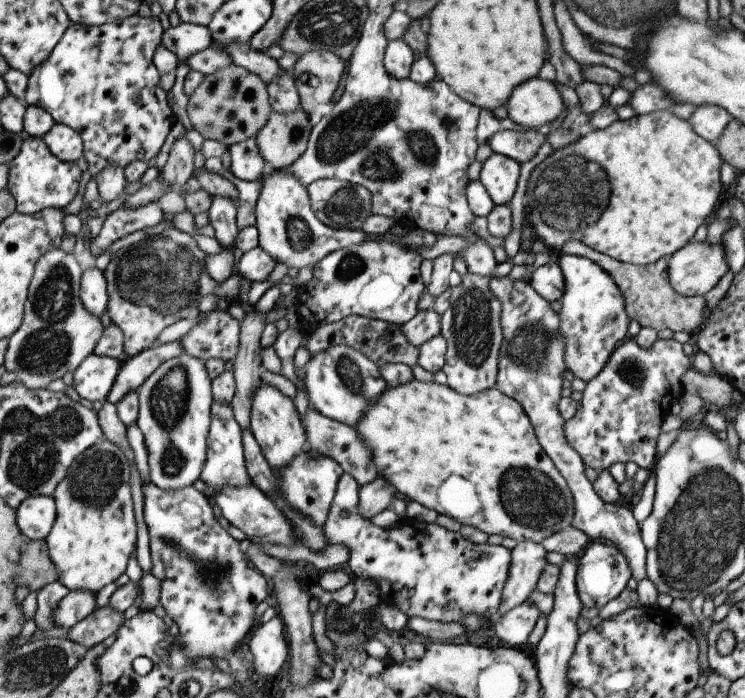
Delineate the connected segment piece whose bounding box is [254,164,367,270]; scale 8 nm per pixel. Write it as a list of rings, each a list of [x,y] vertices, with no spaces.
[[[267,168],[256,179],[263,180],[255,205],[255,228],[258,232],[258,247],[264,250],[275,262],[281,262],[289,268],[311,266],[327,256],[331,251],[363,242],[365,233],[359,229],[331,228],[319,222],[309,204],[304,187],[291,174],[280,174]]]

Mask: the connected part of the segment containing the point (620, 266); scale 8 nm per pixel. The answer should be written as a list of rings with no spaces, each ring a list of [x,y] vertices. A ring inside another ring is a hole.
[[[572,240],[562,244],[560,254],[587,257],[602,268],[617,285],[624,300],[624,309],[630,320],[636,320],[641,327],[651,327],[656,331],[669,329],[694,334],[705,322],[706,304],[703,297],[688,297],[675,292],[668,281],[668,258],[663,257],[644,265],[632,265],[613,260],[610,256],[598,253],[582,242]]]

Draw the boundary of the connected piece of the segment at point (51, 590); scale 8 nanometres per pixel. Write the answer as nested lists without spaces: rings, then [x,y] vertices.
[[[57,580],[46,584],[43,588],[38,590],[38,593],[36,594],[36,609],[32,616],[37,629],[49,630],[50,628],[53,628],[53,624],[50,624],[52,614],[57,608],[59,601],[69,591],[70,590],[67,587],[64,587]]]

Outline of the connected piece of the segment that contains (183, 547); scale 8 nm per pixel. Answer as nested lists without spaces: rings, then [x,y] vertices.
[[[151,481],[142,484],[142,515],[143,520],[148,532],[148,545],[150,550],[151,568],[150,573],[159,581],[160,593],[158,596],[158,603],[163,608],[165,614],[169,614],[173,622],[173,632],[175,633],[174,640],[168,646],[168,650],[163,654],[168,657],[170,652],[183,656],[188,662],[192,662],[199,658],[209,658],[211,660],[225,659],[229,654],[238,654],[237,649],[241,644],[243,638],[251,632],[251,626],[255,622],[255,606],[259,601],[267,596],[267,582],[263,575],[255,568],[249,568],[246,560],[243,558],[243,553],[239,551],[239,542],[234,540],[226,530],[224,530],[215,519],[211,511],[211,501],[206,492],[199,492],[193,488],[193,485],[186,486],[185,488],[164,490],[155,486]]]

